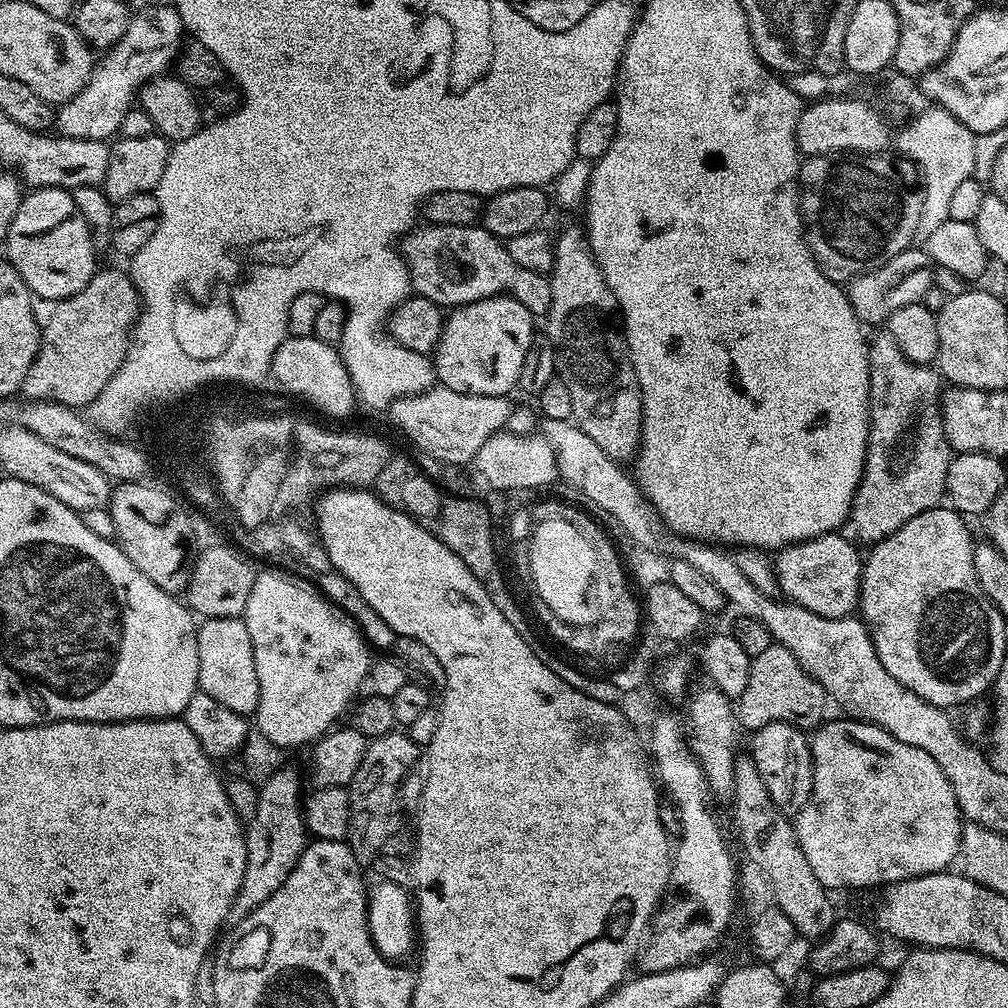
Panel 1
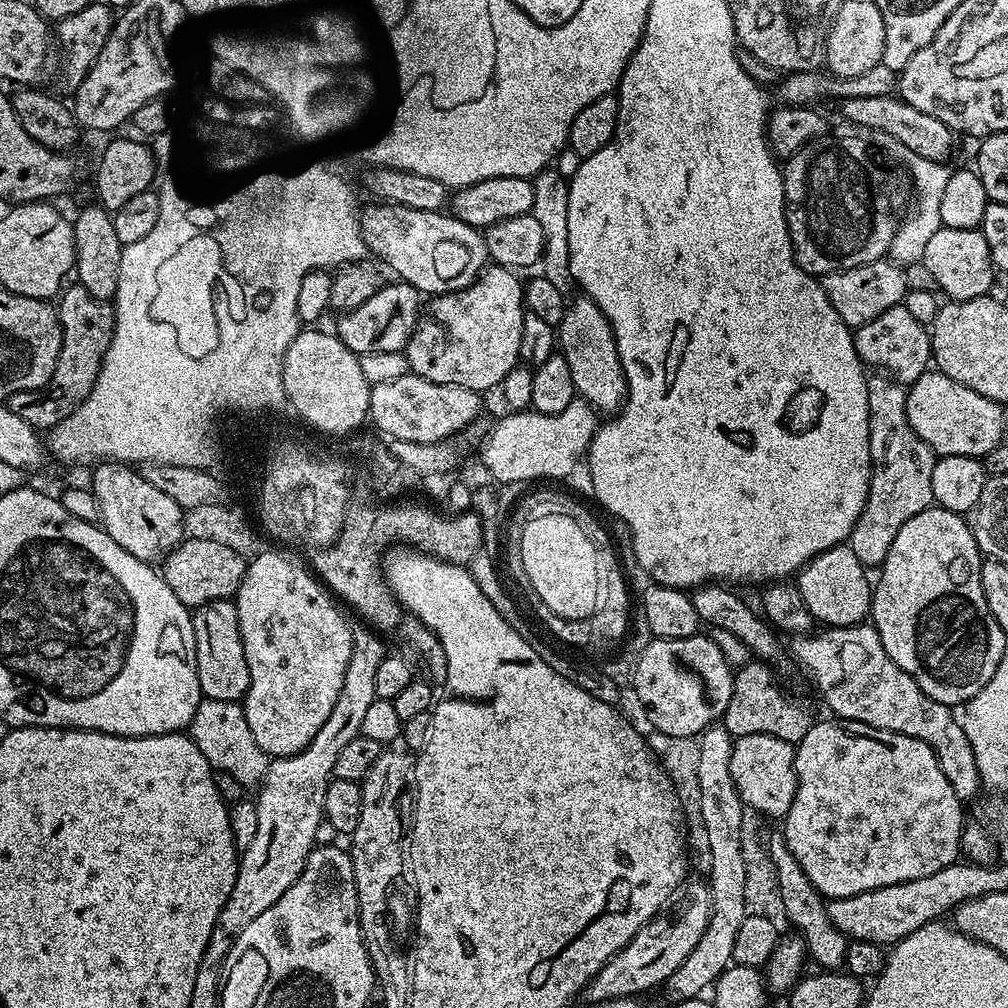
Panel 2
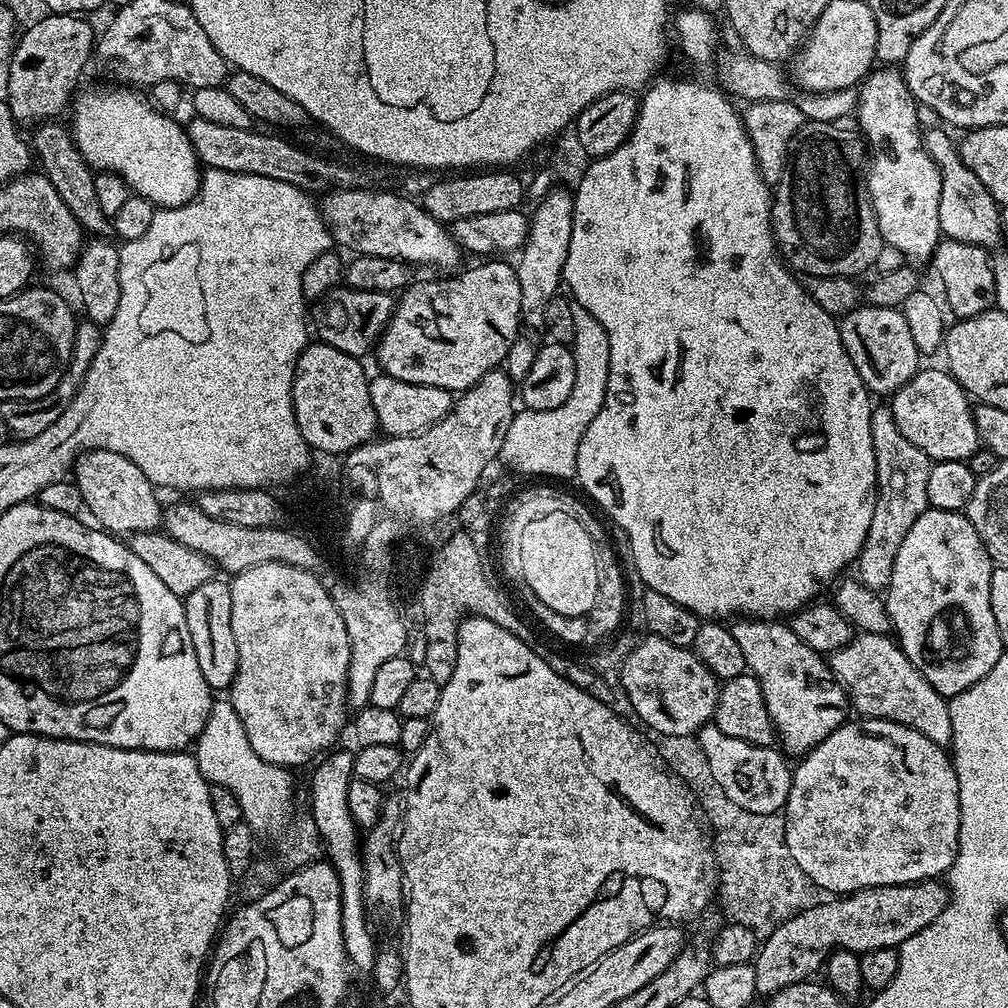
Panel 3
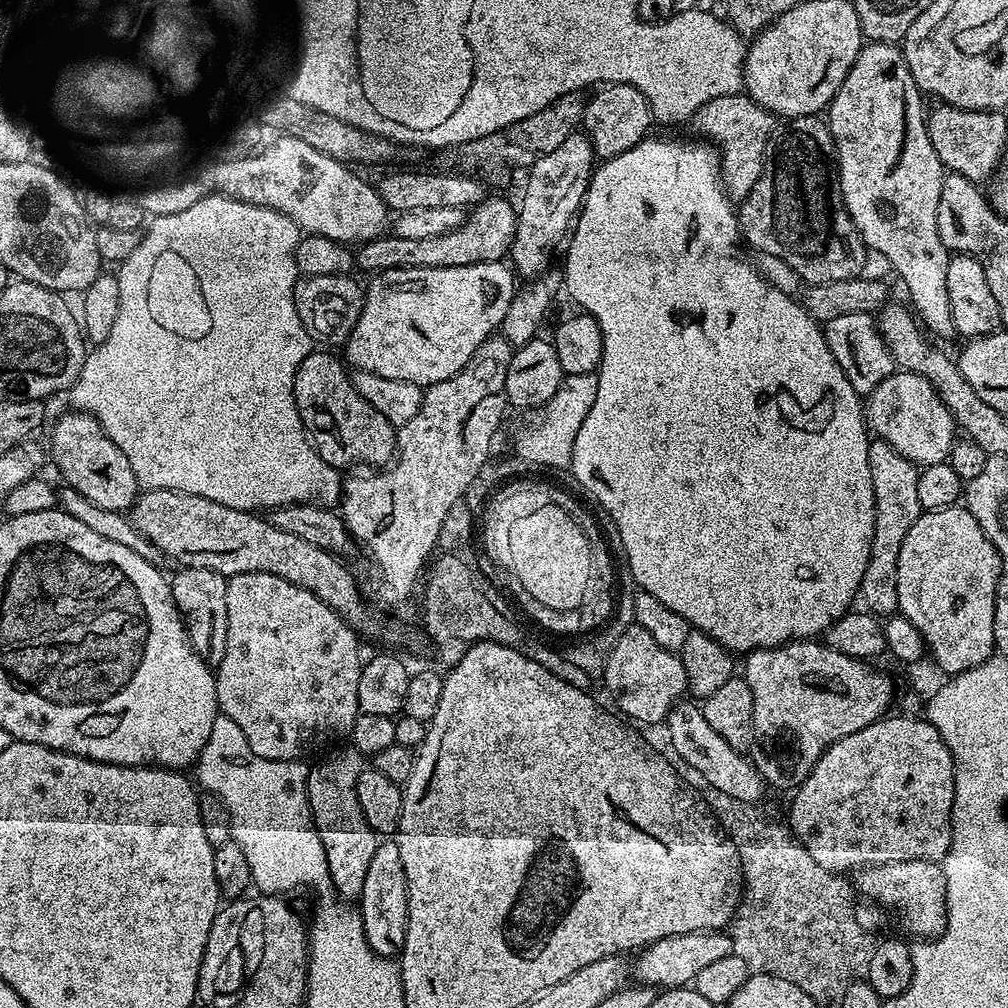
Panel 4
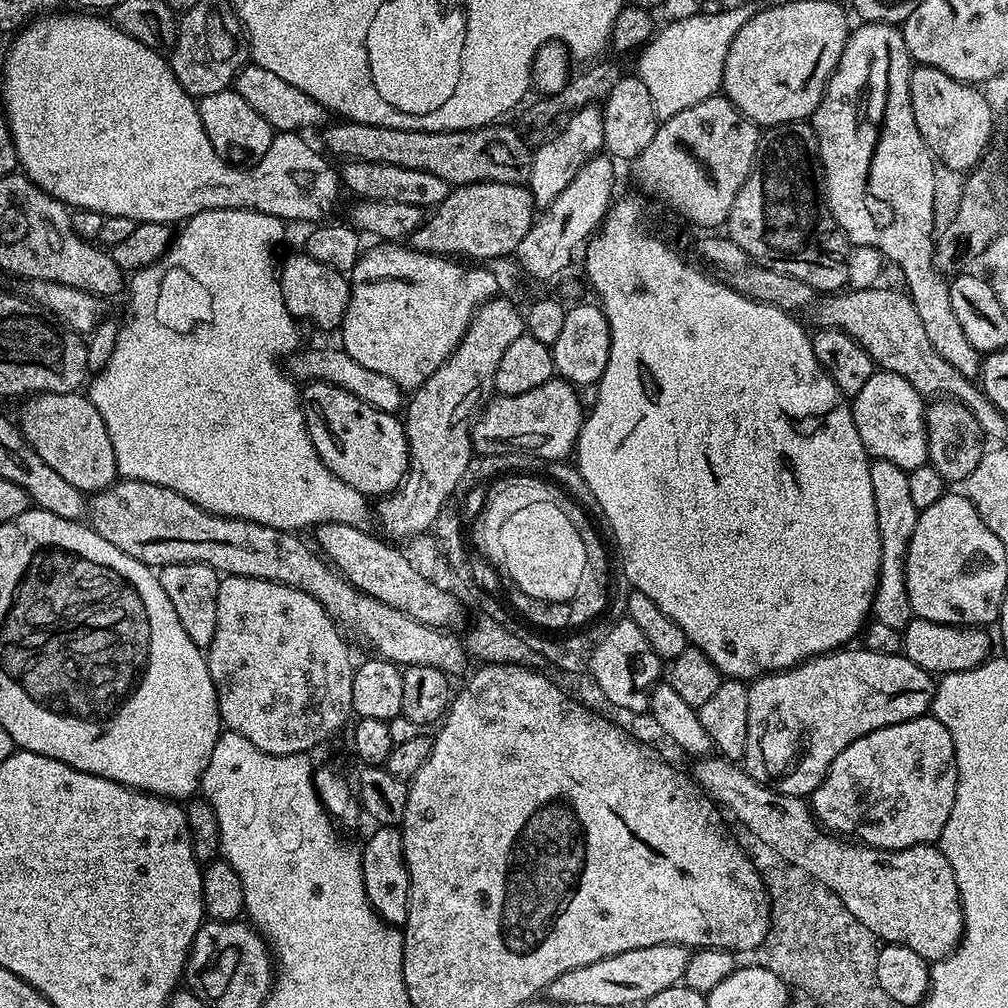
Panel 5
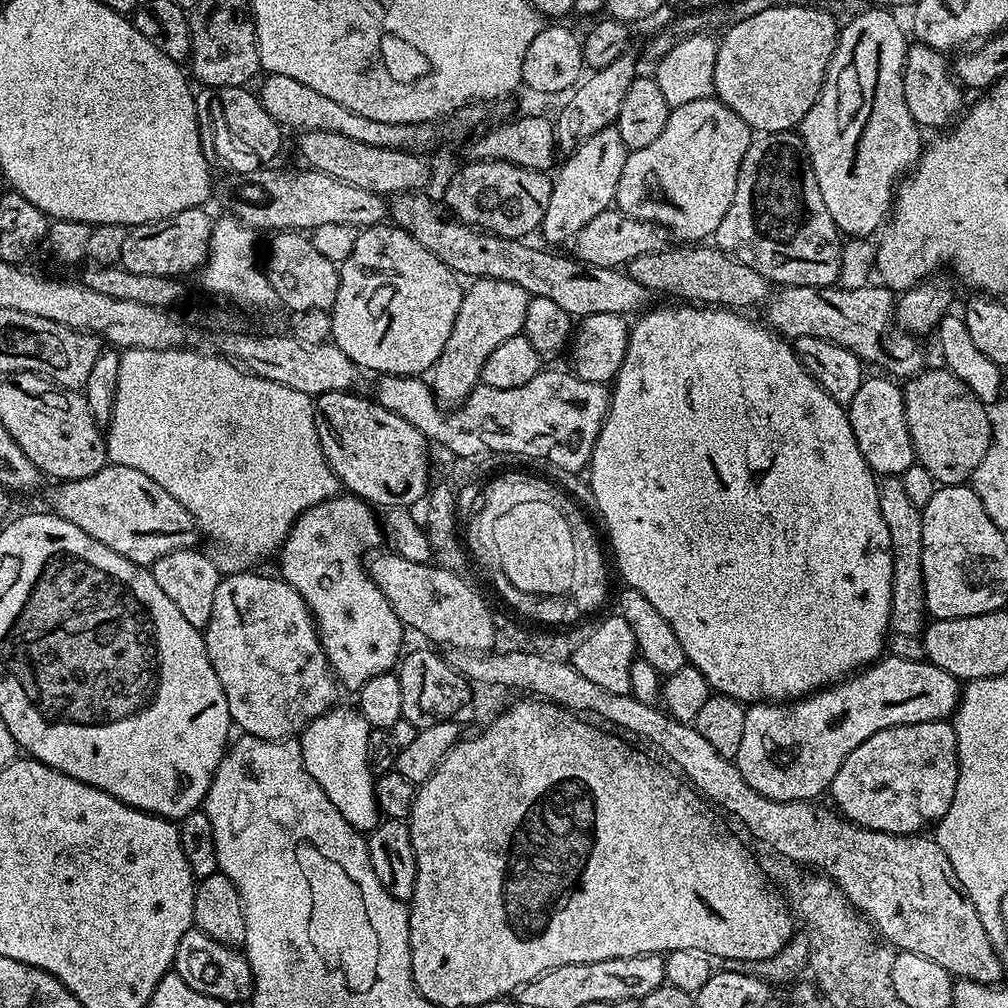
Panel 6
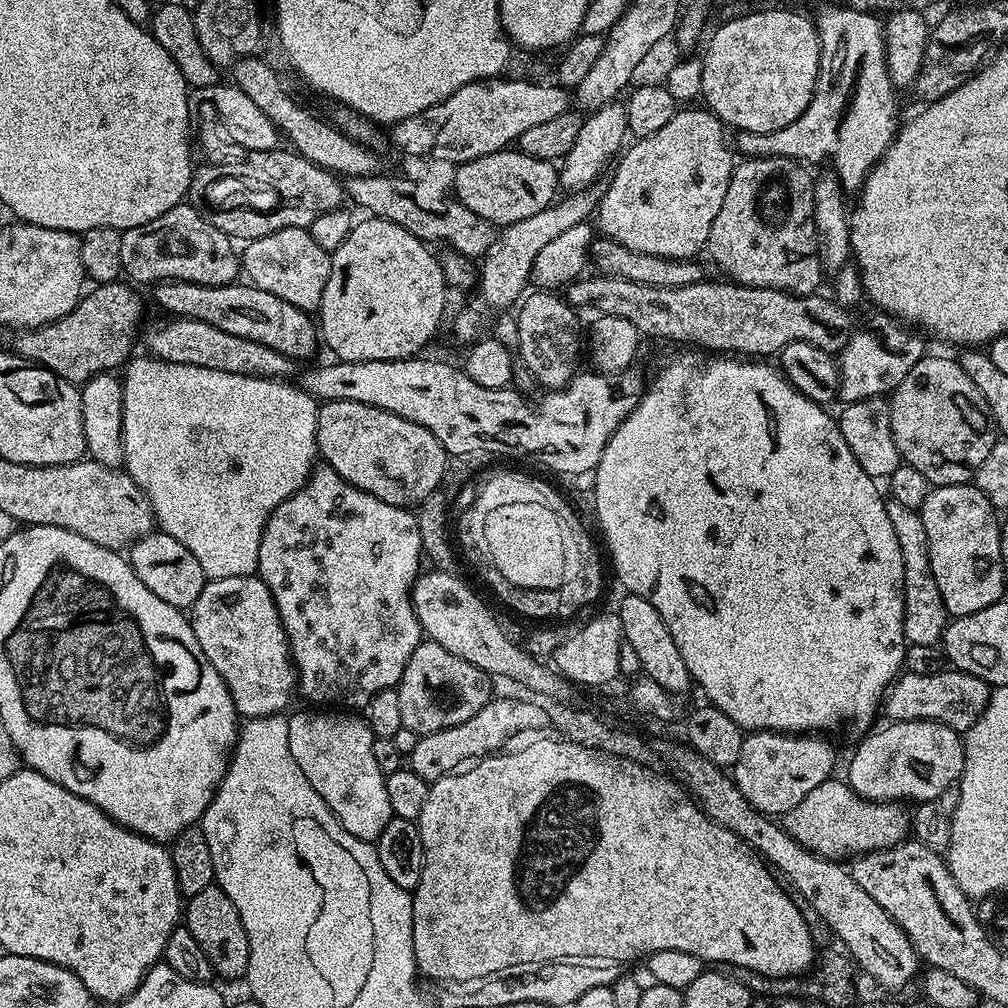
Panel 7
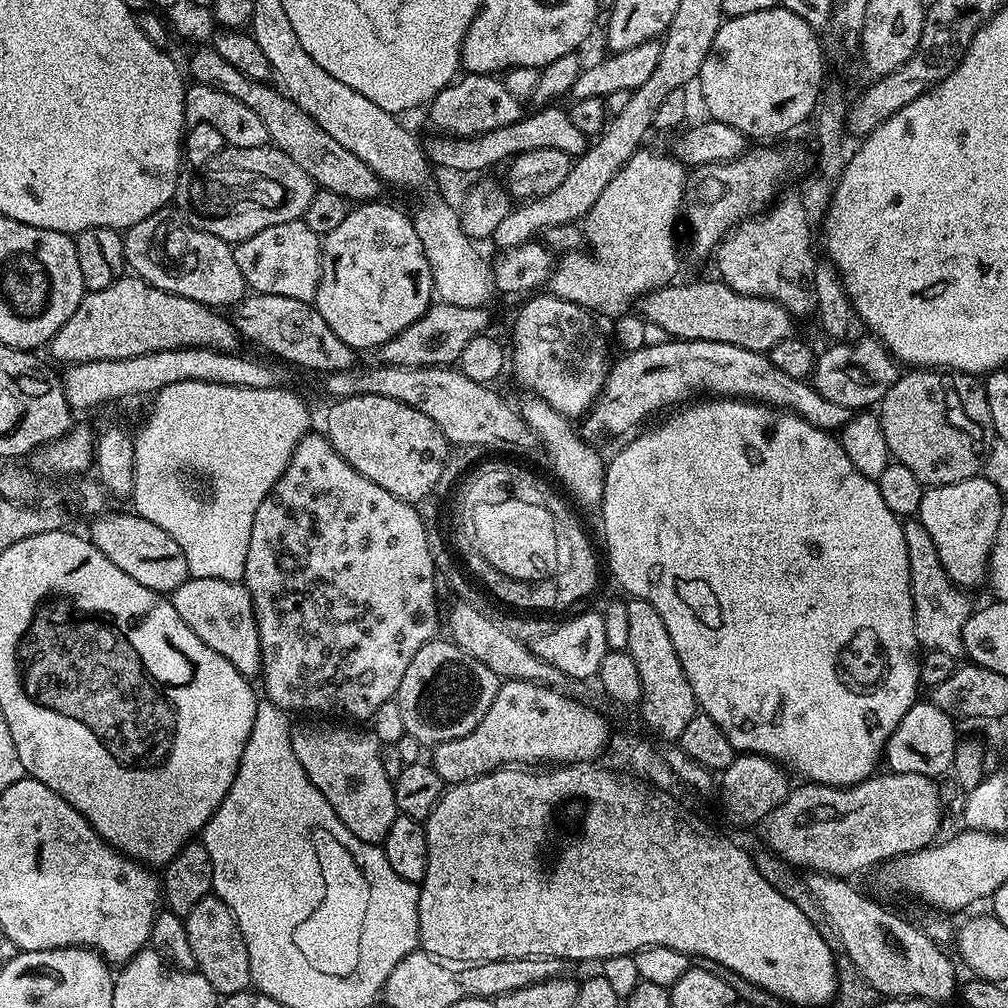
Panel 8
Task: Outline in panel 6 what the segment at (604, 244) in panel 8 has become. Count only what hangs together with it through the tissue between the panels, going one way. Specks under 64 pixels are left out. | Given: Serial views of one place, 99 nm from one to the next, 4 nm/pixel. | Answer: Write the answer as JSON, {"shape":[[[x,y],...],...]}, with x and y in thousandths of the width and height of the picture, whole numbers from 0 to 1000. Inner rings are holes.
{"shape":[[[701,95],[664,110],[657,133],[645,145],[623,152],[613,179],[610,205],[622,214],[656,222],[679,240],[698,240],[709,235],[732,185],[732,169],[748,132],[728,109]]]}

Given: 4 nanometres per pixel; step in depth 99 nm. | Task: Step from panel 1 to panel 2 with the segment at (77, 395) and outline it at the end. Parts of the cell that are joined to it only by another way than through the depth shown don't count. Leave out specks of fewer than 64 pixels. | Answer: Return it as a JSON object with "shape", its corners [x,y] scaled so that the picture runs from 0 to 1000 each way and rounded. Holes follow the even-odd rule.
{"shape":[[[64,285],[59,298],[58,309],[60,326],[63,329],[63,345],[58,351],[58,359],[54,363],[54,371],[50,379],[35,392],[30,389],[19,389],[8,394],[6,398],[8,405],[14,407],[14,411],[18,411],[22,419],[37,427],[52,426],[81,399],[85,399],[85,391],[93,387],[97,367],[101,363],[115,322],[112,307],[104,299],[94,298],[92,294],[88,294],[84,286]]]}

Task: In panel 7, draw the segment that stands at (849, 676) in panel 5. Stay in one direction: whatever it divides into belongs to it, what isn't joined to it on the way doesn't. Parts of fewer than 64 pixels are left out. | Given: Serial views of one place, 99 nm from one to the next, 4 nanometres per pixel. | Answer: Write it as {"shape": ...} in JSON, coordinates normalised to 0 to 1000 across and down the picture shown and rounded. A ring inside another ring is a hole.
{"shape":[[[938,665],[931,669],[907,669],[898,666],[885,676],[875,695],[875,706],[876,709],[881,709],[880,713],[885,716],[891,714],[931,714],[934,718],[942,720],[948,726],[955,728],[962,720],[966,720],[966,716],[972,711],[974,704],[978,704],[981,689],[981,679],[966,669],[947,665]],[[755,724],[753,726],[742,726],[736,736],[736,744],[732,748],[732,756],[725,763],[724,769],[730,775],[730,782],[738,789],[740,796],[744,796],[744,800],[748,800],[753,806],[757,806],[760,810],[767,812],[777,811],[778,807],[788,804],[788,800],[792,800],[792,796],[796,796],[796,792],[800,792],[800,788],[804,788],[804,784],[808,784],[808,780],[815,780],[815,776],[819,776],[826,769],[825,761],[829,758],[829,746],[825,743],[825,738],[821,734],[816,734],[813,728],[783,728],[780,726],[764,726]]]}

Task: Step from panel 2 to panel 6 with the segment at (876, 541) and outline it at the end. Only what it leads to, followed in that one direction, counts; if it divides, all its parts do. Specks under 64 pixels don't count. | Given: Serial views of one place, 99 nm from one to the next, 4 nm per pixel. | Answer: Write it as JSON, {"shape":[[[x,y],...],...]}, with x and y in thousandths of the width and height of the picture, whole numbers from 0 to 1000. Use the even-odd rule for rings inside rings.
{"shape":[[[878,472],[869,481],[871,486],[871,506],[875,506],[875,515],[879,518],[879,526],[883,526],[883,542],[885,543],[885,557],[887,558],[887,573],[885,574],[885,592],[883,593],[883,609],[881,618],[885,627],[891,629],[907,629],[913,631],[922,614],[919,601],[919,585],[915,577],[915,514],[914,505],[903,498],[899,486],[895,483],[892,472]]]}

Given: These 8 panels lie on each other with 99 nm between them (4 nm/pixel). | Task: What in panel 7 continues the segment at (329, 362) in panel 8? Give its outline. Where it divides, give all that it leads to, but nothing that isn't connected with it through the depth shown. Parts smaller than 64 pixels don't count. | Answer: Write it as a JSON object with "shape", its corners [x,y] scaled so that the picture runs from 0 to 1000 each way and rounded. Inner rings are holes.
{"shape":[[[160,278],[151,288],[156,304],[168,314],[184,313],[208,319],[208,323],[216,323],[216,327],[224,327],[224,331],[236,331],[236,335],[260,339],[260,343],[268,343],[268,347],[276,347],[276,351],[289,353],[295,359],[301,359],[313,349],[315,325],[311,314],[251,282],[235,280],[224,284],[200,284],[184,278]]]}

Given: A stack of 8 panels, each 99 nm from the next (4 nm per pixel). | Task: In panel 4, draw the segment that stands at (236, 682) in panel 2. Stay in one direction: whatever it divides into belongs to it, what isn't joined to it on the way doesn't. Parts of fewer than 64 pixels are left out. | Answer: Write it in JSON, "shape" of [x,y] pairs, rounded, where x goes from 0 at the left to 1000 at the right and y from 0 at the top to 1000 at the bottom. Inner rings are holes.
{"shape":[[[180,563],[178,566],[179,568],[175,572],[173,570],[170,572],[169,578],[175,603],[183,615],[183,624],[187,626],[188,637],[198,652],[208,661],[216,660],[220,657],[220,649],[224,649],[224,581],[226,572],[203,563]]]}

